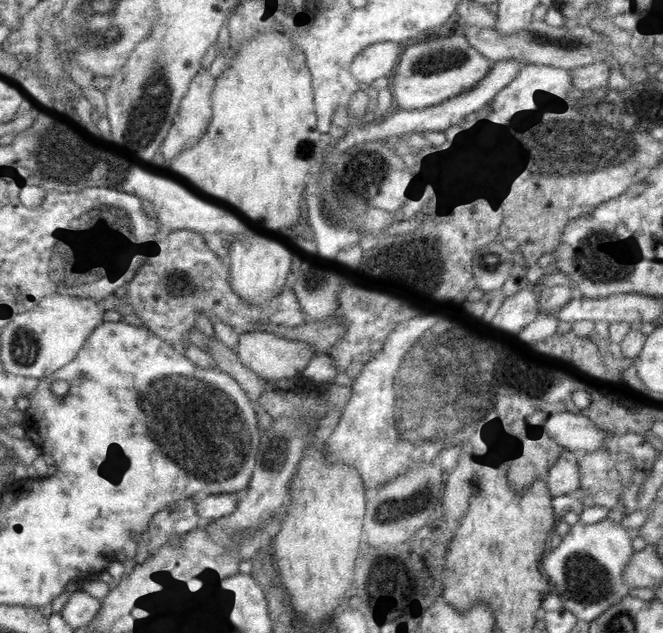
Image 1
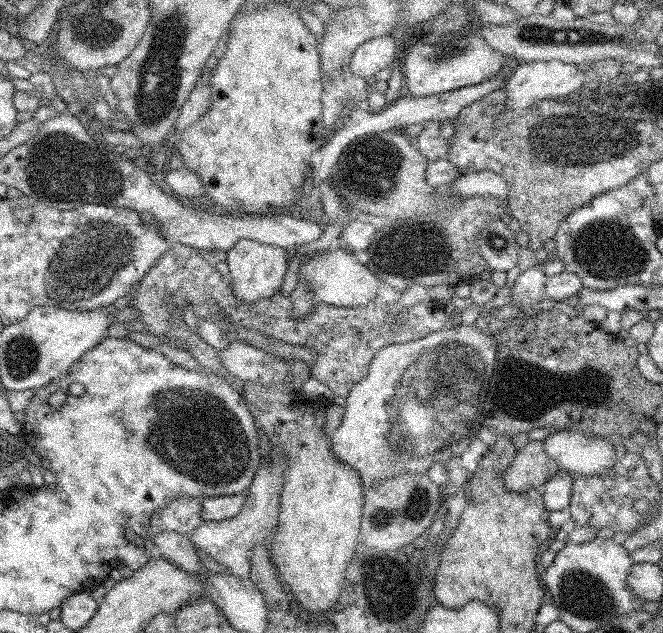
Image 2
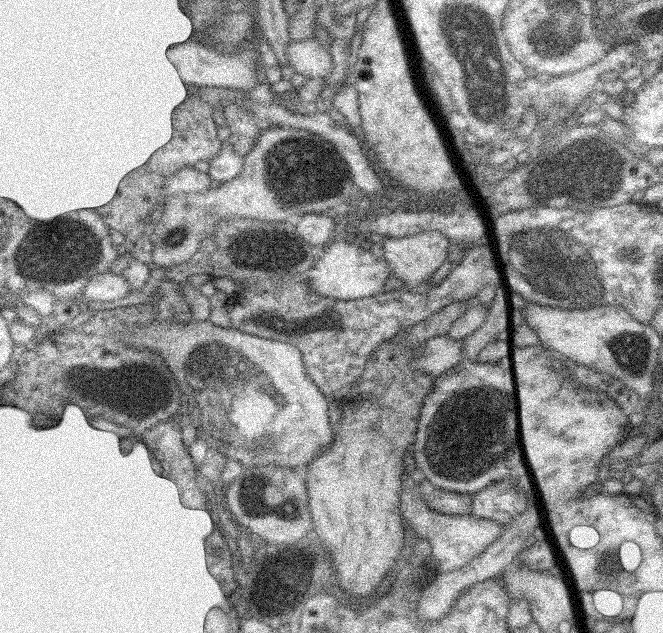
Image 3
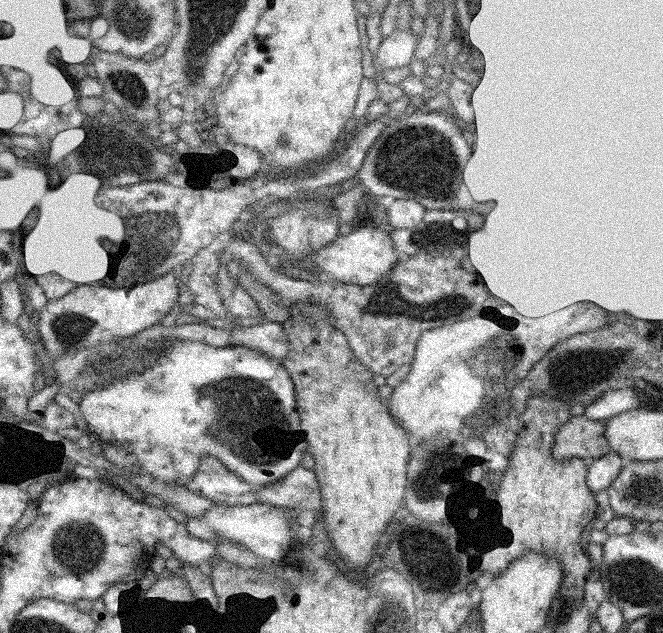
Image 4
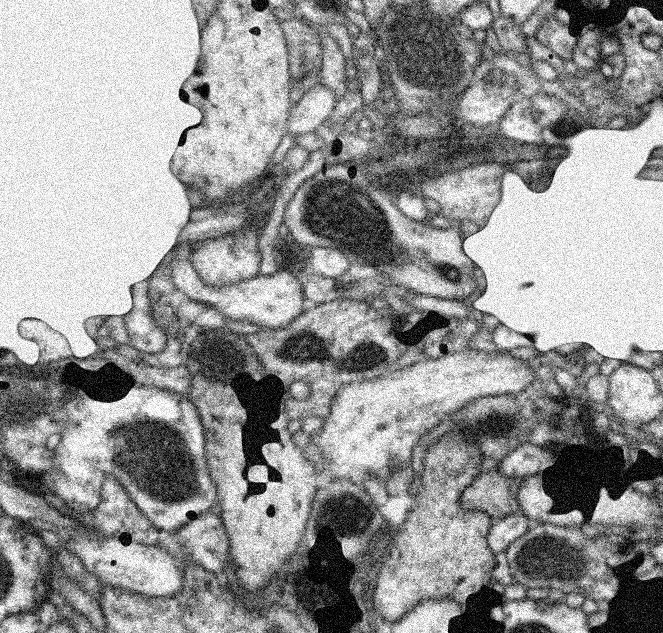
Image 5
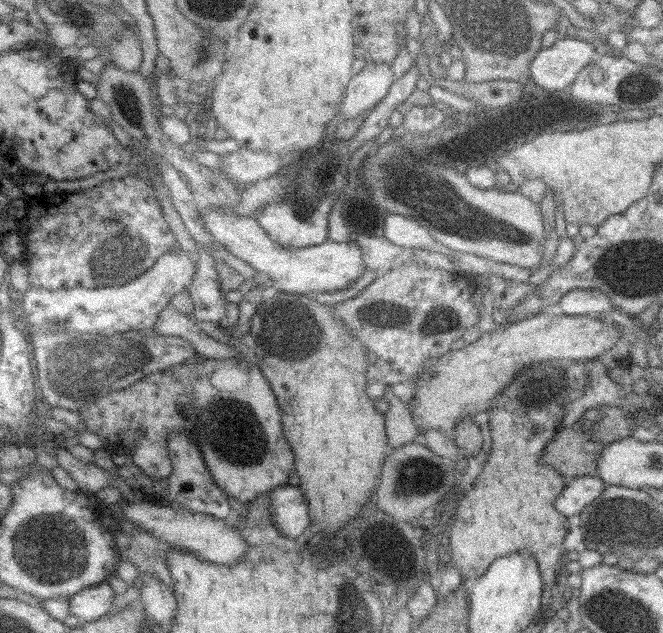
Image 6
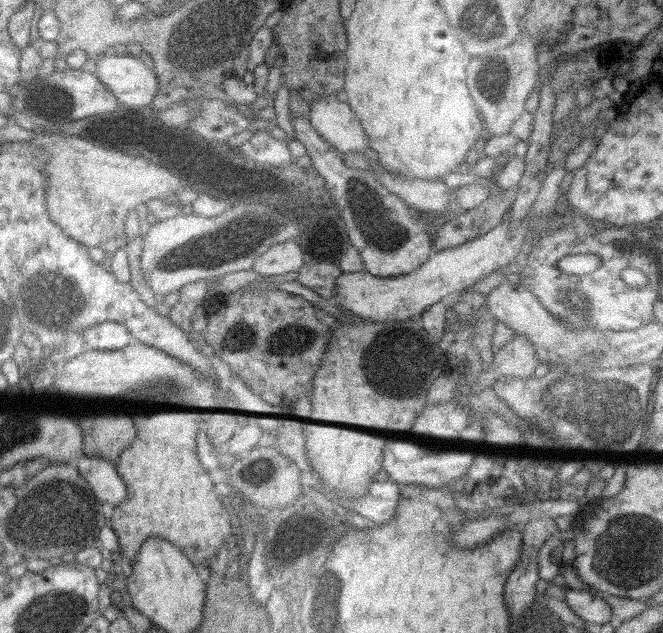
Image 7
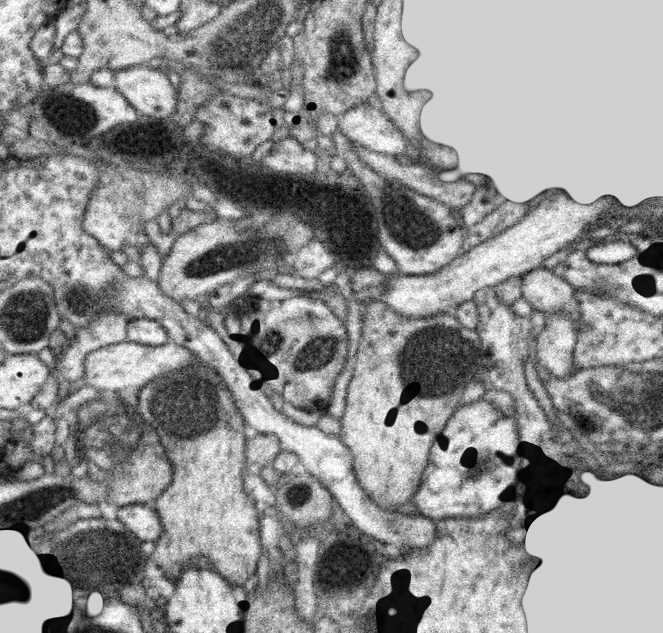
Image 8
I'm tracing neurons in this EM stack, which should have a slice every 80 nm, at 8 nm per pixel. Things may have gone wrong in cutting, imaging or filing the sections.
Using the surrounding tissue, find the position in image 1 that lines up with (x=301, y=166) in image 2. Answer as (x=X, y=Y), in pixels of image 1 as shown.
(x=294, y=180)

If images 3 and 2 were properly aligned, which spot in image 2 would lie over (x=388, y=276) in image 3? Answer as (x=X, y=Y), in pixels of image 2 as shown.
(x=287, y=280)

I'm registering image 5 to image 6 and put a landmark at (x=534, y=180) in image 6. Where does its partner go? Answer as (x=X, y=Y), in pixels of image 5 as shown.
(x=468, y=216)

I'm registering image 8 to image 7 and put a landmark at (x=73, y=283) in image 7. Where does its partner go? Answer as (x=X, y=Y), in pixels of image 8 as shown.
(x=109, y=284)

